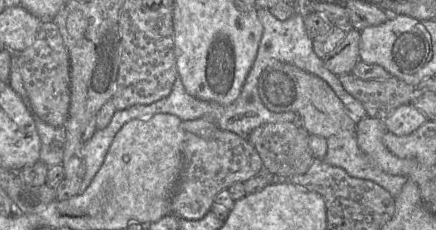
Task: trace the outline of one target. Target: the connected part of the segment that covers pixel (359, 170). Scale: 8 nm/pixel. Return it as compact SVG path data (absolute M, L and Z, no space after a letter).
M356 132L332 135L326 141L327 152L324 161L327 164L342 168L353 178L375 182L394 198L409 181L408 177L388 174L373 164L359 148Z

